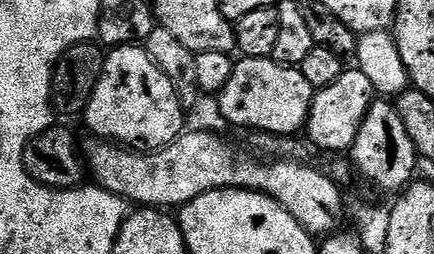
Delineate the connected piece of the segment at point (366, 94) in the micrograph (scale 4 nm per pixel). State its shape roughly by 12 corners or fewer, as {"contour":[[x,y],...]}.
{"contour":[[342,69],[314,93],[303,134],[329,154],[352,151],[375,91]]}

